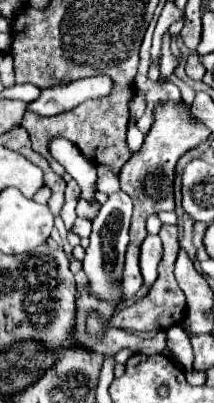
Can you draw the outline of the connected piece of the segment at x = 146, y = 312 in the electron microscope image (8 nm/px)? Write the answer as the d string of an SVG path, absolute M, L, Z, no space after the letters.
M163 225L159 231L159 237L163 241L165 253L163 253L163 261L159 263L159 277L155 281L155 285L149 289L149 293L135 301L131 307L125 307L123 311L117 311L111 317L111 327L123 327L129 331L167 331L173 325L179 325L187 313L187 301L185 301L185 293L179 289L175 275L173 275L173 267L175 267L175 259L179 253L179 239L177 239L177 225Z

